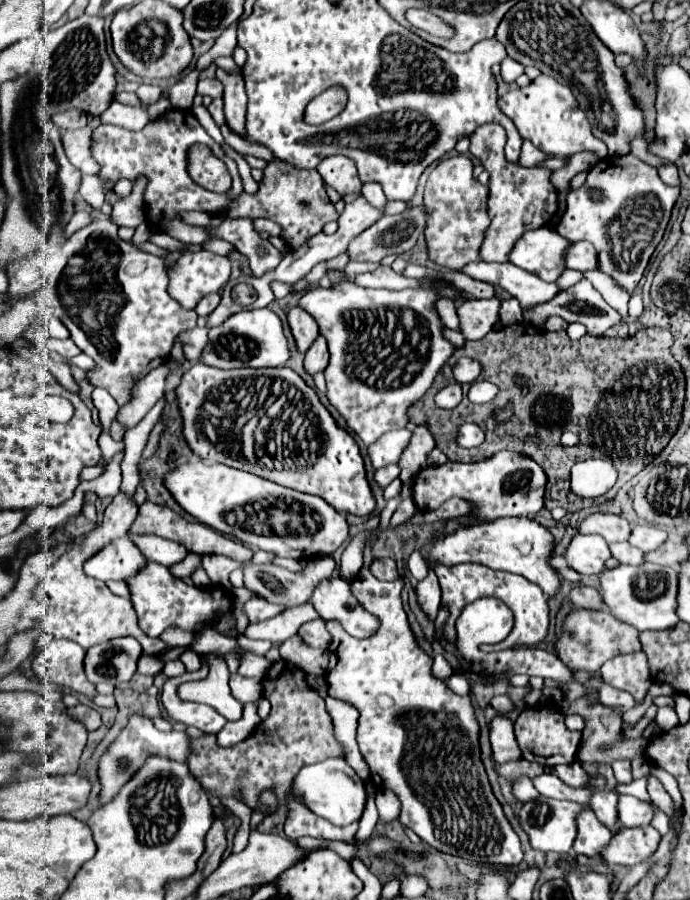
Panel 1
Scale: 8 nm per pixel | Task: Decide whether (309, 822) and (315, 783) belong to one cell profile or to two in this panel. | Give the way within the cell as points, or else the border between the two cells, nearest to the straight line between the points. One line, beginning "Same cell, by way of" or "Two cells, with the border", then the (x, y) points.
Two cells, with the border (292, 792), (295, 799), (299, 799), (299, 802), (303, 803), (306, 808), (309, 808), (319, 817), (330, 821), (336, 826), (345, 827), (358, 822)

